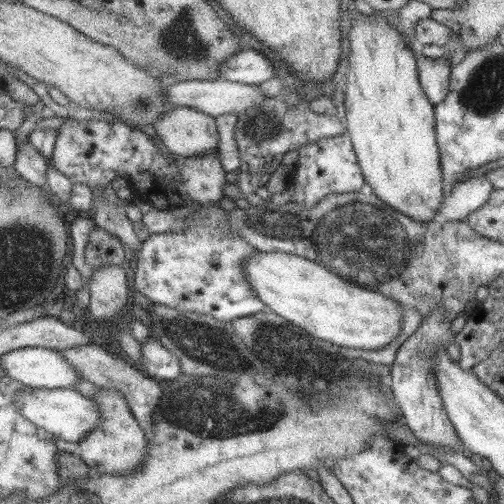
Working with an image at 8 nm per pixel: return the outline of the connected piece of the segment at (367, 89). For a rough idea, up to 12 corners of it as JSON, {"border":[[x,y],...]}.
{"border":[[382,12],[350,19],[345,134],[381,202],[431,221],[434,104]]}

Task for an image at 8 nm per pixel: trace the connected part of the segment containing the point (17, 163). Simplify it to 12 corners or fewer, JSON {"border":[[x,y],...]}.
{"border":[[28,140],[15,144],[10,168],[46,189],[49,160]]}

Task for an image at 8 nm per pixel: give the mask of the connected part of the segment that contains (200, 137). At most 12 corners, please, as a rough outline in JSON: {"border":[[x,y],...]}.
{"border":[[174,106],[151,123],[169,153],[215,149],[214,118]]}

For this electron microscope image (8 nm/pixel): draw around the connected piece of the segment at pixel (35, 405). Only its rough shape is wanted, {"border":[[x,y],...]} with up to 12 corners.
{"border":[[25,387],[12,406],[69,443],[98,426],[96,405],[71,387]]}

